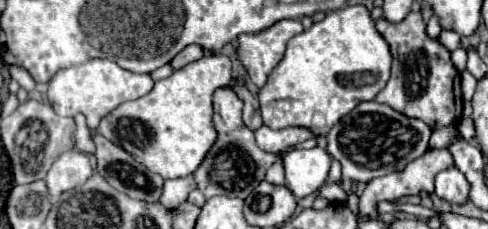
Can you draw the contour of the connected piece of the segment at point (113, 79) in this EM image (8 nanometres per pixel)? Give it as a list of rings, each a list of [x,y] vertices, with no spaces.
[[[89,59],[87,63],[57,71],[49,81],[47,99],[53,105],[57,115],[75,117],[77,113],[83,113],[87,117],[87,125],[95,131],[103,115],[111,113],[115,107],[119,107],[129,99],[143,97],[147,91],[151,91],[151,87],[153,87],[151,75],[139,75],[139,73],[121,69],[111,59]]]

